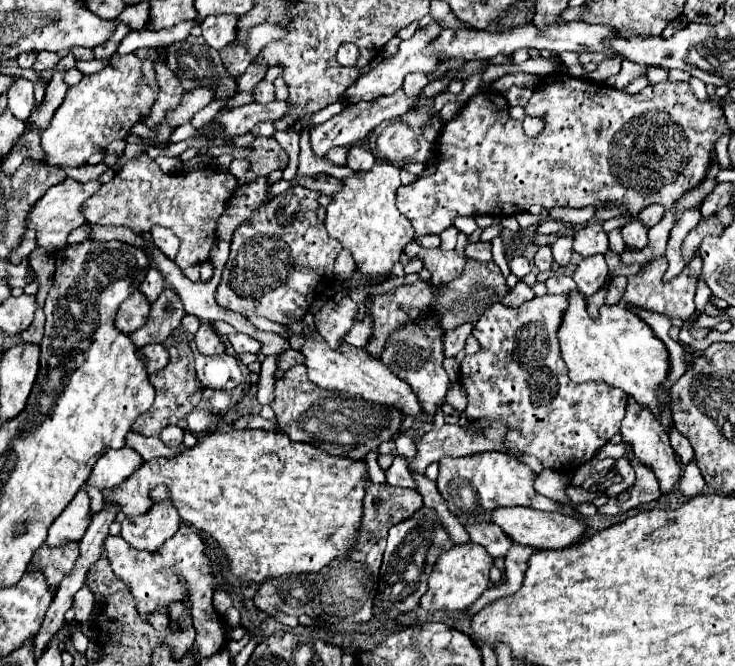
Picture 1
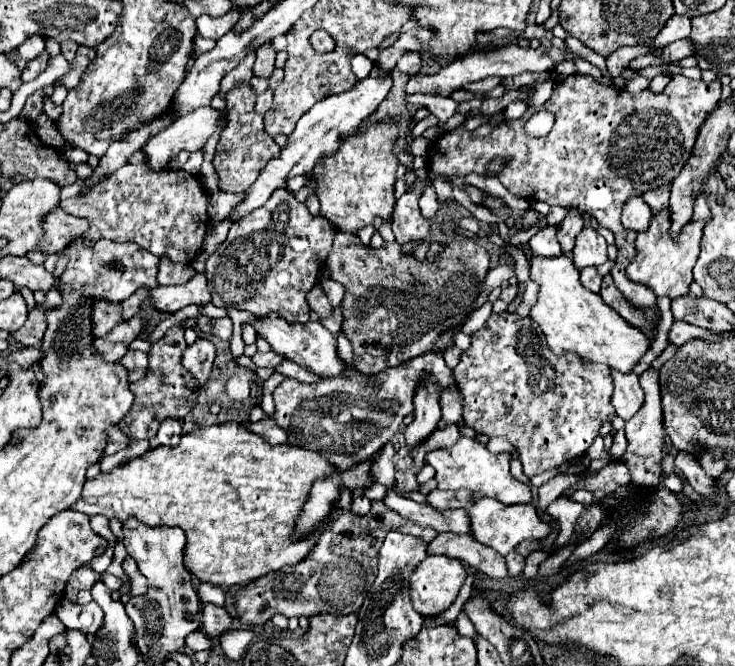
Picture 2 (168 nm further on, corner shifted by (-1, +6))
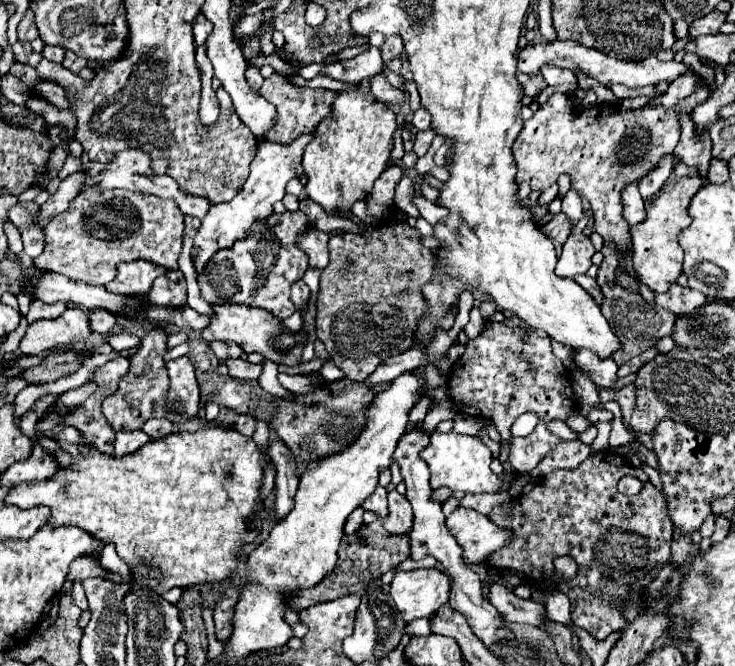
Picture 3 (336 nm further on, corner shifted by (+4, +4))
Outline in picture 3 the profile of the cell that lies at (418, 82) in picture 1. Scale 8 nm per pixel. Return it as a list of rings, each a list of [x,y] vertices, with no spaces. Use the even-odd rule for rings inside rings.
[[[387,37],[383,47],[381,47],[381,53],[383,53],[383,61],[391,61],[391,59],[397,59],[403,55],[403,43],[399,37]]]

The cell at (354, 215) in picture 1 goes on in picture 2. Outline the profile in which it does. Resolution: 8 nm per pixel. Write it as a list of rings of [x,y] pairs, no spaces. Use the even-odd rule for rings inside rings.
[[[378,121],[368,125],[362,133],[356,131],[352,135],[344,135],[340,139],[340,147],[330,157],[322,157],[312,175],[316,179],[316,195],[320,199],[320,215],[330,223],[338,225],[340,231],[356,233],[356,229],[370,225],[374,217],[382,217],[388,221],[392,217],[396,197],[396,167],[398,159],[394,155],[394,143],[398,139],[398,121]]]

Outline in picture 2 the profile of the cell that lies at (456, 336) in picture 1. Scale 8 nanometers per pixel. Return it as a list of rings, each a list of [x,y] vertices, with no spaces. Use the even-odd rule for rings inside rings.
[[[424,353],[374,377],[346,369],[318,383],[284,379],[272,393],[276,403],[274,421],[286,431],[290,445],[324,455],[336,469],[348,469],[370,457],[370,453],[376,453],[396,435],[402,419],[414,411],[412,399],[422,383],[434,383],[440,389],[454,383],[452,369],[444,363],[442,353]]]

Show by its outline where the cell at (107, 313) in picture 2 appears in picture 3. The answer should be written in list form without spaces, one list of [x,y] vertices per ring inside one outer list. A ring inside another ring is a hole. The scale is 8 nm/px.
[[[75,307],[75,309],[67,309],[57,319],[43,319],[31,323],[27,327],[25,337],[21,339],[19,349],[25,355],[39,355],[55,347],[85,341],[91,333],[93,331],[89,321],[89,311]]]

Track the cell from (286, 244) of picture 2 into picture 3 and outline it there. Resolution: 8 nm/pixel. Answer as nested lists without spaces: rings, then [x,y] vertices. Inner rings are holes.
[[[303,211],[271,213],[269,219],[261,219],[249,227],[249,235],[225,251],[217,251],[209,261],[209,267],[197,277],[201,297],[209,305],[217,303],[245,303],[271,311],[279,319],[291,317],[297,309],[289,299],[291,285],[303,277],[309,267],[307,253],[297,245],[297,237],[309,231],[311,223]]]

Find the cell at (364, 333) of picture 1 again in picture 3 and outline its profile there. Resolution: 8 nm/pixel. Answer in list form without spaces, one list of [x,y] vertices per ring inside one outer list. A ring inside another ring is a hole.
[[[329,357],[329,359],[325,361],[323,369],[321,369],[321,377],[323,377],[325,381],[335,381],[335,379],[341,379],[343,373],[341,373],[341,369],[337,369],[337,367],[333,365],[333,361],[331,361],[331,357]]]

